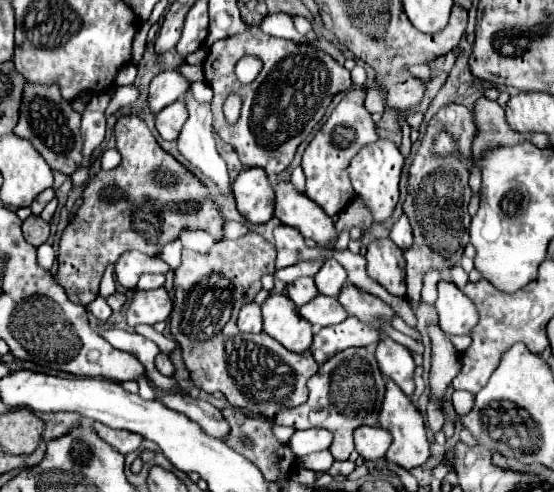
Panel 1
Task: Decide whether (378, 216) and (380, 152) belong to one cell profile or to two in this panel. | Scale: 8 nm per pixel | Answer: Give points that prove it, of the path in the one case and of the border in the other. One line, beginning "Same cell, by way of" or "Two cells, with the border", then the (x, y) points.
Same cell, by way of (374, 183)

